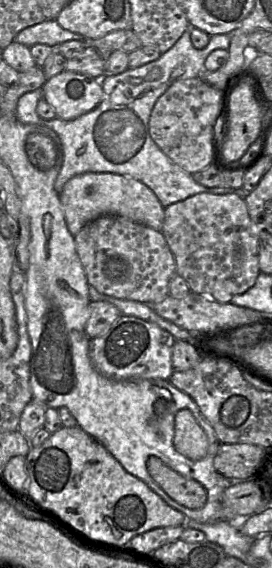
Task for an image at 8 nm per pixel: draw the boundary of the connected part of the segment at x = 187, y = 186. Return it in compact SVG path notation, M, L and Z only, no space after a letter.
M189 25L180 39L156 61L137 68L128 68L117 75L104 75L102 80L99 80L103 90L101 102L92 111L76 119L41 118L36 108L42 99L42 91L27 92L20 97L17 103L17 119L23 124L46 126L53 130L61 141L64 159L54 183L58 194L72 177L88 172L132 177L149 187L164 208L205 192L205 186L198 184L192 174L182 170L160 150L152 140L148 127L156 101L174 82L198 77L199 72L205 69L205 60L212 51L229 49L230 35L227 34L210 36L205 48L196 49L191 41L192 28L195 27Z

